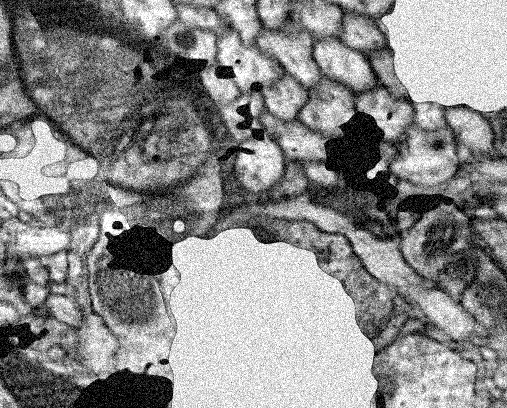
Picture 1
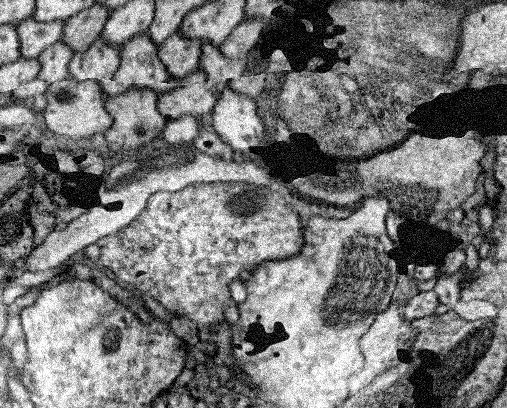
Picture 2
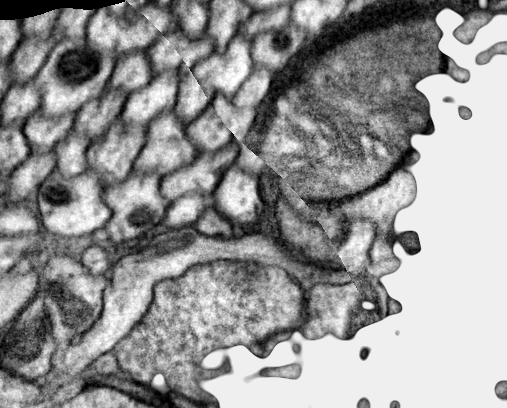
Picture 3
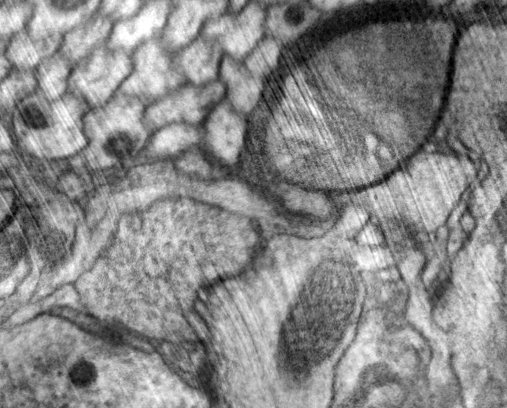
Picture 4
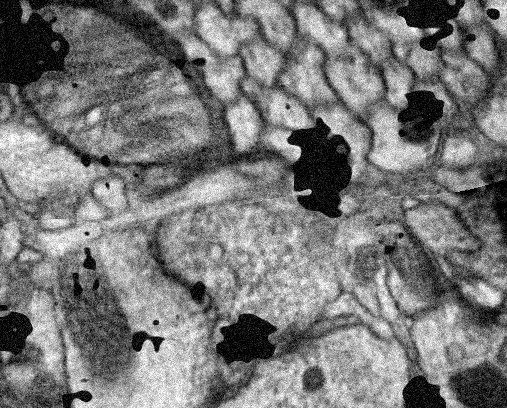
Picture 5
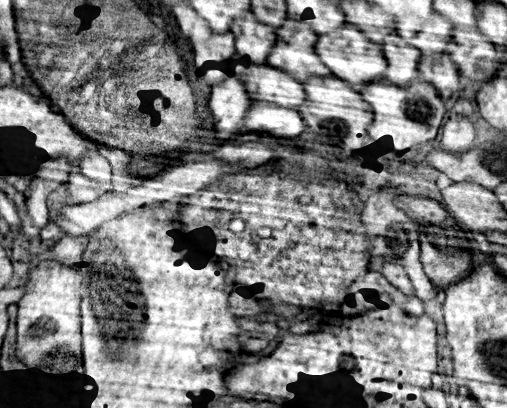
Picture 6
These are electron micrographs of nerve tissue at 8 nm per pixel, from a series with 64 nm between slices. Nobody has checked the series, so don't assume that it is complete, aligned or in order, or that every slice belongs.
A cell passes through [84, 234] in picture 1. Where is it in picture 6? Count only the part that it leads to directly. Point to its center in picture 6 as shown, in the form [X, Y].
[79, 187]

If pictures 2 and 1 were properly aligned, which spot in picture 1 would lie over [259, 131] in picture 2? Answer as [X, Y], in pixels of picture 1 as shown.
[239, 169]

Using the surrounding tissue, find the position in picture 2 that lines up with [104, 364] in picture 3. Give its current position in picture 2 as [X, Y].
[86, 257]

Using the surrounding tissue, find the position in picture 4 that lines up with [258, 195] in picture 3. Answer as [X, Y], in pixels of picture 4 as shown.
[244, 142]

